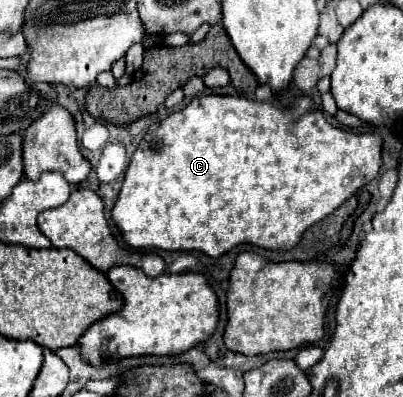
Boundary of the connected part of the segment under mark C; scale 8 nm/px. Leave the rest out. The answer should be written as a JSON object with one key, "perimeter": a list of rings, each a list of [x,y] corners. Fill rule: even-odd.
{"perimeter":[[[202,95],[148,127],[130,159],[112,219],[132,247],[202,251],[210,257],[220,257],[240,243],[292,249],[308,227],[368,185],[380,165],[382,137],[378,133],[354,133],[332,125],[306,95],[296,97],[288,107],[238,95]]]}

